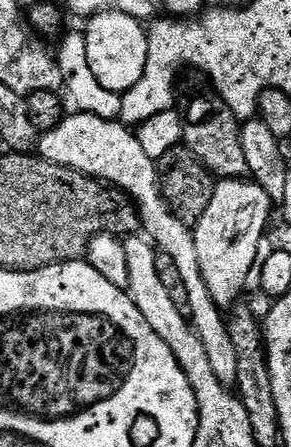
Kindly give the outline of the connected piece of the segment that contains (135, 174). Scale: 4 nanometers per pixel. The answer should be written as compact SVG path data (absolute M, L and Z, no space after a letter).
M79 111L65 116L64 122L43 134L38 141L38 153L51 165L61 165L87 177L95 177L115 188L127 193L136 202L136 210L140 213L140 224L147 240L159 252L170 255L174 263L178 263L180 283L186 291L187 312L193 331L202 339L202 347L206 347L206 356L210 358L210 368L222 384L235 386L238 379L238 355L234 351L234 343L230 339L228 321L222 314L222 307L214 303L214 295L210 295L210 287L206 287L206 279L202 279L202 267L198 264L198 247L195 232L182 223L170 211L166 199L160 192L160 174L157 162L146 151L142 151L139 136L129 126L118 119L102 119L98 115Z

